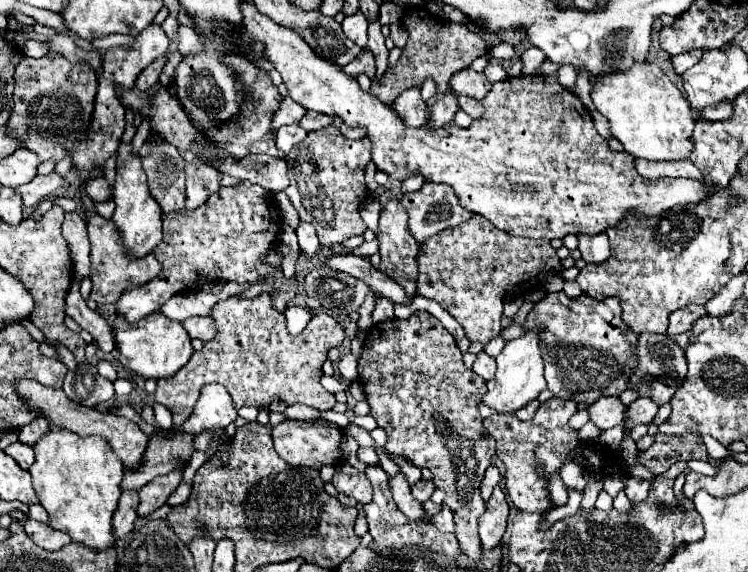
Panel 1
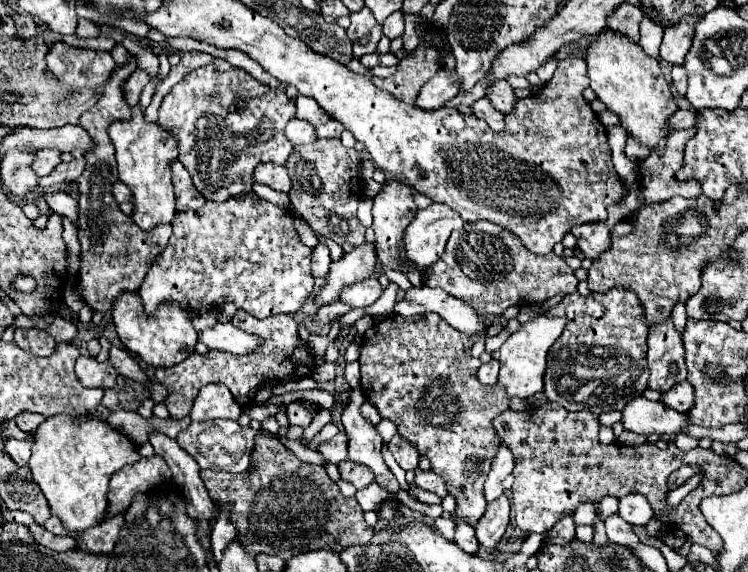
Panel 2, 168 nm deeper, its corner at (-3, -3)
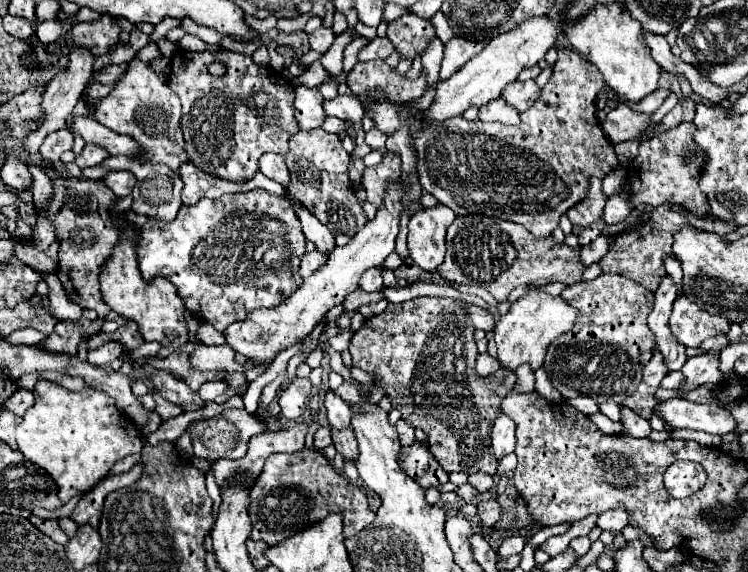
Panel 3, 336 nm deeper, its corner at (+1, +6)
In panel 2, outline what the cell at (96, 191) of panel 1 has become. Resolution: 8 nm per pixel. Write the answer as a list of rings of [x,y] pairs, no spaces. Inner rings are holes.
[[[116,181],[116,183],[112,185],[112,195],[114,195],[114,201],[118,201],[118,203],[130,201],[130,197],[132,197],[130,189],[128,189],[124,183],[120,183],[120,181]]]

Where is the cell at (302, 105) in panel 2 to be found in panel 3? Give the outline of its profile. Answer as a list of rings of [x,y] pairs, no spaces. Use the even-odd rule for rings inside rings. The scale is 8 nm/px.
[[[352,94],[336,96],[334,100],[326,100],[324,112],[326,112],[326,116],[336,116],[342,120],[352,120],[352,122],[360,122],[364,116],[364,108],[362,108],[360,100]]]

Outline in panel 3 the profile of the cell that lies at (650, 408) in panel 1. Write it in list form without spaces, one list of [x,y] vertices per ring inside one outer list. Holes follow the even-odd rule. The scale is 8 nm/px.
[[[708,350],[704,356],[696,356],[696,358],[688,358],[682,372],[686,376],[686,384],[684,388],[680,388],[680,392],[688,392],[694,390],[702,384],[718,384],[722,382],[722,372],[718,370],[718,358],[720,352],[718,350]]]

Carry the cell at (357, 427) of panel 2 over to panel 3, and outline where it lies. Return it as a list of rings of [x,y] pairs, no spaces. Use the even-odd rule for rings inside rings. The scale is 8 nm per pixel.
[[[326,390],[324,406],[328,412],[330,426],[334,426],[334,428],[348,428],[350,426],[352,408],[346,402],[342,402],[342,398],[338,398],[338,394],[334,390]]]

